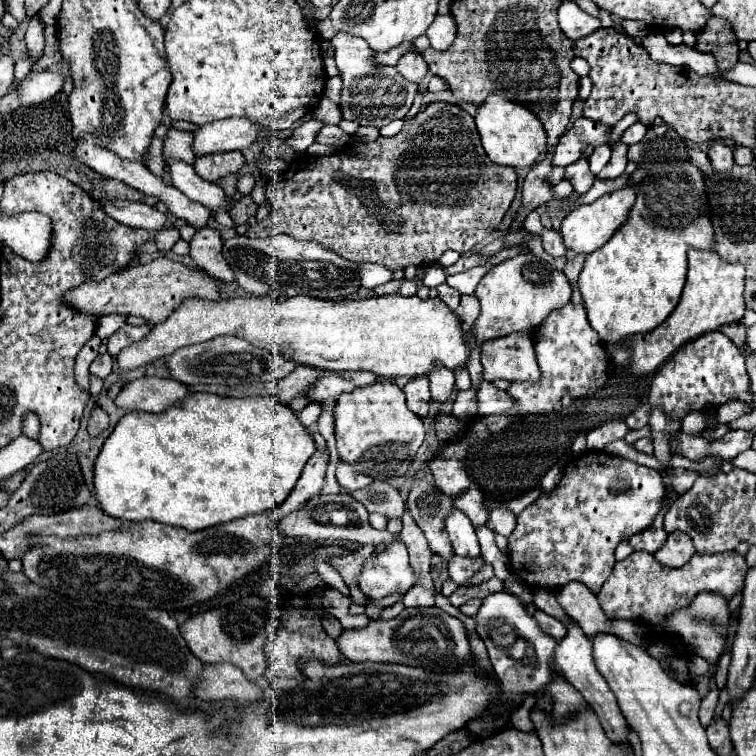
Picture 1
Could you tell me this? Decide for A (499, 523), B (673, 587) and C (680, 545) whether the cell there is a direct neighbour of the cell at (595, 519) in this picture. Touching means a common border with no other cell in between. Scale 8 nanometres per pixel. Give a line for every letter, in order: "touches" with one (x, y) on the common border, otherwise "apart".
A: touches (514, 527)
B: touches (607, 578)
C: apart

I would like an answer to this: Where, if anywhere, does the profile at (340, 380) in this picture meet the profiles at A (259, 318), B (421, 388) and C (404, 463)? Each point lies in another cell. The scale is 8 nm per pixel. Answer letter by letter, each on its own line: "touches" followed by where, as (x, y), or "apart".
A: touches (357, 371)
B: apart
C: touches (356, 389)

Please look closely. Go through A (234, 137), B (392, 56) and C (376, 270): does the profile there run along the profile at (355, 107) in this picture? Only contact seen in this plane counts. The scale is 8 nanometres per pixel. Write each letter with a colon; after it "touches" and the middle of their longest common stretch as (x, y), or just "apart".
A: apart
B: touches (380, 64)
C: apart

